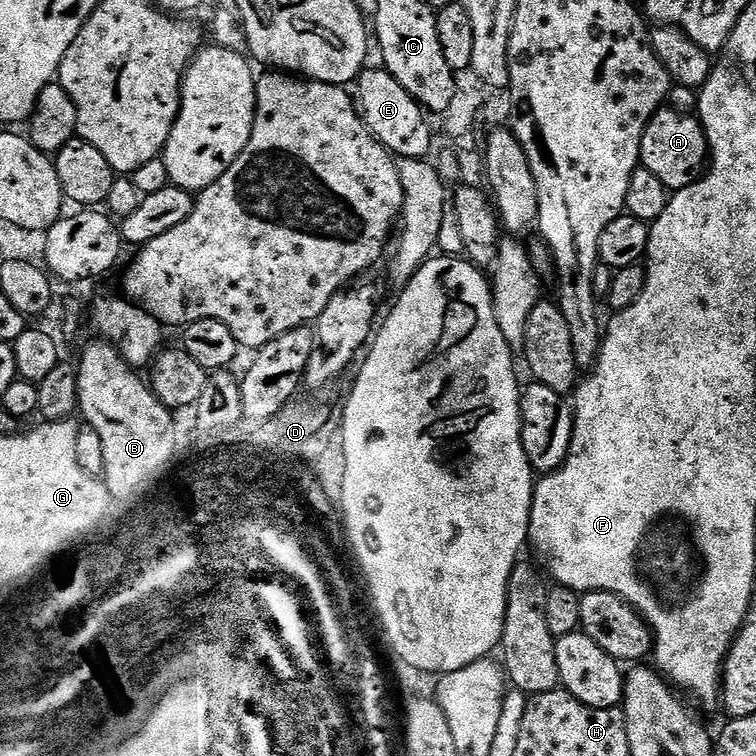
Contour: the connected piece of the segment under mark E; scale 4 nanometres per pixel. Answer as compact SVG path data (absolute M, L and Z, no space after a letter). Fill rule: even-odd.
M365 67L354 81L354 99L364 125L374 134L393 157L405 160L419 160L429 155L432 148L432 128L428 125L429 117L404 87L383 67Z

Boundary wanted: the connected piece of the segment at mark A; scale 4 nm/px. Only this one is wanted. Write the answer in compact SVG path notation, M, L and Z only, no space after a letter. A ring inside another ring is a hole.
M661 107L655 112L640 139L640 164L658 177L669 190L679 190L700 179L709 159L708 139L704 125L695 115L676 108Z

